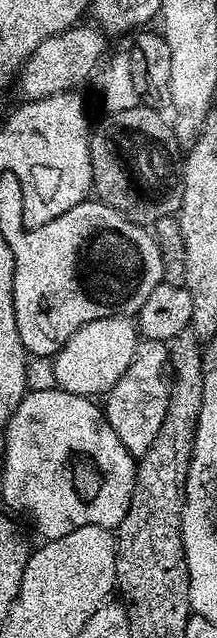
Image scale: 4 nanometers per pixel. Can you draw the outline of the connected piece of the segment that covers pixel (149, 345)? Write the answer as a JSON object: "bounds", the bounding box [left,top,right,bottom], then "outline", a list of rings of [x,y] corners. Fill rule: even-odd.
{"bounds":[105,338,170,456],"outline":[[[144,338],[135,350],[129,369],[121,373],[121,381],[113,384],[105,395],[107,424],[113,433],[117,433],[121,445],[125,445],[130,455],[141,456],[147,452],[149,445],[153,445],[157,429],[161,429],[161,421],[165,421],[165,409],[169,409],[170,396],[167,344],[161,340]]]}

